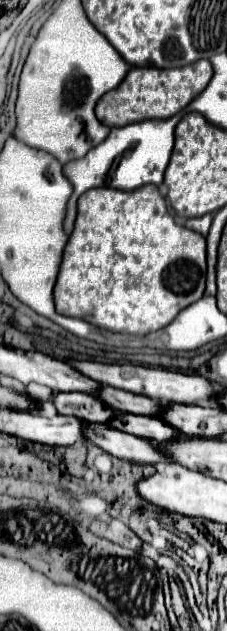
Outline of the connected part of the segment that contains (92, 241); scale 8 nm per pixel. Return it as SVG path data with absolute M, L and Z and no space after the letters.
M157 186L135 190L95 188L81 194L77 202L75 228L65 244L53 298L59 314L87 320L89 324L119 334L149 334L167 326L185 306L197 302L205 292L205 238L179 226L167 210Z

